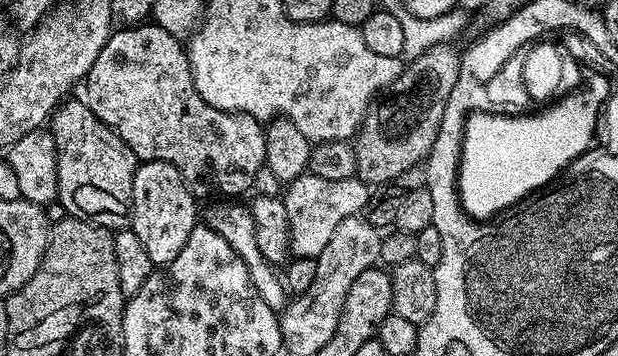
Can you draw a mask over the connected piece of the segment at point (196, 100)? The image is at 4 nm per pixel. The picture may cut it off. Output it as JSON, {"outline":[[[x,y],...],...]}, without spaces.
{"outline":[[[139,23],[118,28],[111,32],[108,43],[104,43],[104,51],[100,51],[100,55],[96,55],[96,63],[92,63],[92,67],[84,79],[84,86],[86,85],[84,100],[87,107],[96,115],[96,119],[103,121],[109,129],[115,129],[120,135],[120,139],[124,139],[124,143],[128,147],[132,147],[132,151],[138,156],[139,162],[167,161],[172,163],[172,167],[176,167],[182,172],[182,178],[186,180],[187,185],[193,187],[199,194],[201,194],[200,192],[218,193],[214,195],[221,195],[223,198],[230,199],[235,195],[242,195],[238,193],[244,192],[245,189],[246,191],[249,190],[256,171],[260,170],[266,163],[266,130],[263,122],[256,120],[255,117],[247,113],[225,113],[208,103],[204,103],[204,99],[200,99],[200,95],[194,86],[192,71],[190,70],[190,59],[183,42],[177,37],[168,35],[168,31],[164,31],[164,27],[153,23]]]}

